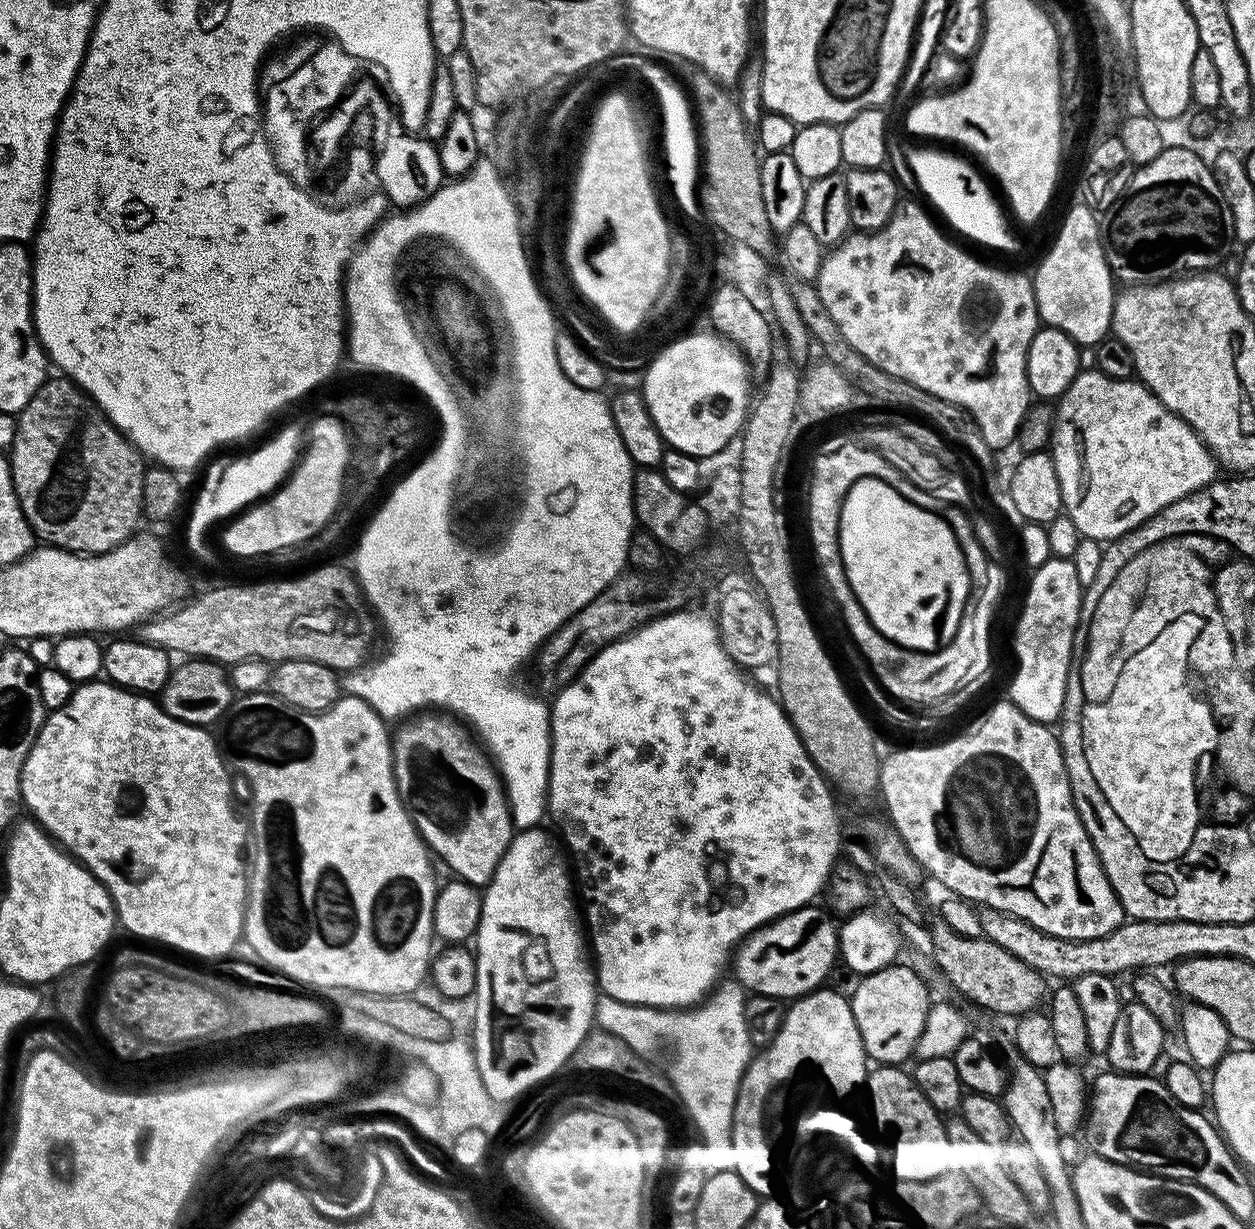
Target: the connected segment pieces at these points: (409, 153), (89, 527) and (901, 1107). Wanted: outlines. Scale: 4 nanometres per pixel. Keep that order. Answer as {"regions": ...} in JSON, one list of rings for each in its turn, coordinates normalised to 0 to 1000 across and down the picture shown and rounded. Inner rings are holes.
{"regions":[[[[313,99],[303,111],[304,117],[298,127],[298,143],[303,146],[309,163],[319,171],[324,171],[341,162],[355,149],[352,132],[349,129],[349,120],[345,115],[335,109],[323,106]]],[[[39,308],[36,309],[35,313],[29,318],[27,324],[24,324],[24,327],[14,337],[13,343],[13,356],[11,356],[11,363],[8,366],[8,377],[10,378],[10,395],[13,400],[13,404],[16,409],[16,413],[19,417],[22,427],[29,437],[32,436],[36,443],[42,446],[51,446],[54,449],[62,449],[65,451],[79,451],[80,449],[87,449],[91,448],[96,443],[101,443],[106,439],[107,434],[109,432],[108,426],[113,423],[115,409],[113,408],[113,392],[115,391],[115,385],[116,383],[116,372],[110,367],[98,352],[95,352],[89,344],[86,343],[86,339],[80,334],[76,325],[62,315],[57,309],[53,308]]],[[[698,867],[690,876],[690,889],[692,885],[692,915],[695,921],[683,920],[678,925],[677,935],[692,950],[698,950],[700,947],[708,947],[710,955],[716,960],[748,960],[758,954],[760,938],[755,925],[755,919],[750,906],[738,897],[735,887],[727,880],[726,875],[717,867]]]]}

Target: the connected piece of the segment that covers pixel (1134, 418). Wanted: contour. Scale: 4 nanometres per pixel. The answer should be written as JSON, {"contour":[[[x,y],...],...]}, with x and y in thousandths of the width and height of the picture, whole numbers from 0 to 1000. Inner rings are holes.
{"contour":[[[861,301],[858,303],[853,314],[849,317],[847,322],[844,323],[843,331],[841,332],[841,347],[838,349],[838,357],[837,359],[837,373],[843,386],[843,395],[848,409],[847,416],[855,423],[855,426],[861,437],[877,441],[885,441],[891,439],[892,436],[896,436],[898,433],[904,431],[929,412],[937,410],[939,407],[946,408],[950,400],[965,394],[971,387],[971,384],[969,384],[971,375],[963,368],[963,362],[956,357],[952,348],[948,347],[941,338],[935,338],[913,313],[908,312],[908,308],[889,308],[883,307],[876,301],[870,301],[870,303]]]}

